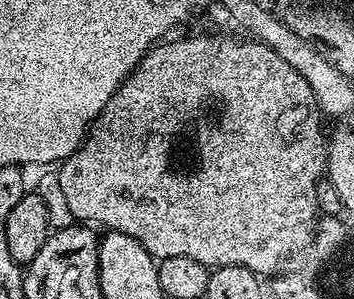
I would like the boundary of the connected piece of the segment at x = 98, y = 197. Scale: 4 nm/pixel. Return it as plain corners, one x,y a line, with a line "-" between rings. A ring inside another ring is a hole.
211,34
171,41
160,41
148,50
144,58
135,65
131,75
117,88
102,114
91,123
83,143
68,158
64,158
58,167
61,189
65,192
72,219
83,224
94,224
96,227
107,226
103,228
108,231
125,232
125,236
133,236
133,240
140,242
156,260
169,256
189,256
197,260
197,264
205,264
209,268
244,266
254,274
271,276
278,265
286,263
305,248
311,234
311,224
321,214
318,182
325,178
329,138
326,133
323,135
323,126
319,123
321,113
316,106
313,88
285,60
281,60
277,53
273,52
273,48
267,47
263,42
238,42
235,38
214,38
-
186,130
191,130
191,142
195,145
195,167
182,174
175,170
171,163
171,149
174,148
179,134

